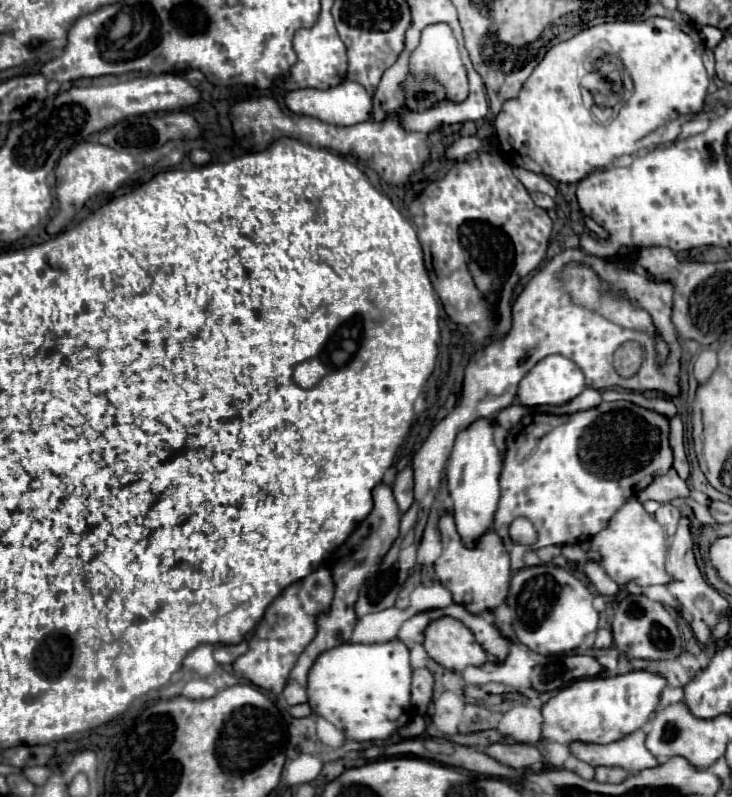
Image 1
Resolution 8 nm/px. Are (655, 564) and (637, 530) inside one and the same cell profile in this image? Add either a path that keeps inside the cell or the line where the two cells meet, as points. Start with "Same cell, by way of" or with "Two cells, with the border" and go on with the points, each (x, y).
Same cell, by way of (648, 546)

